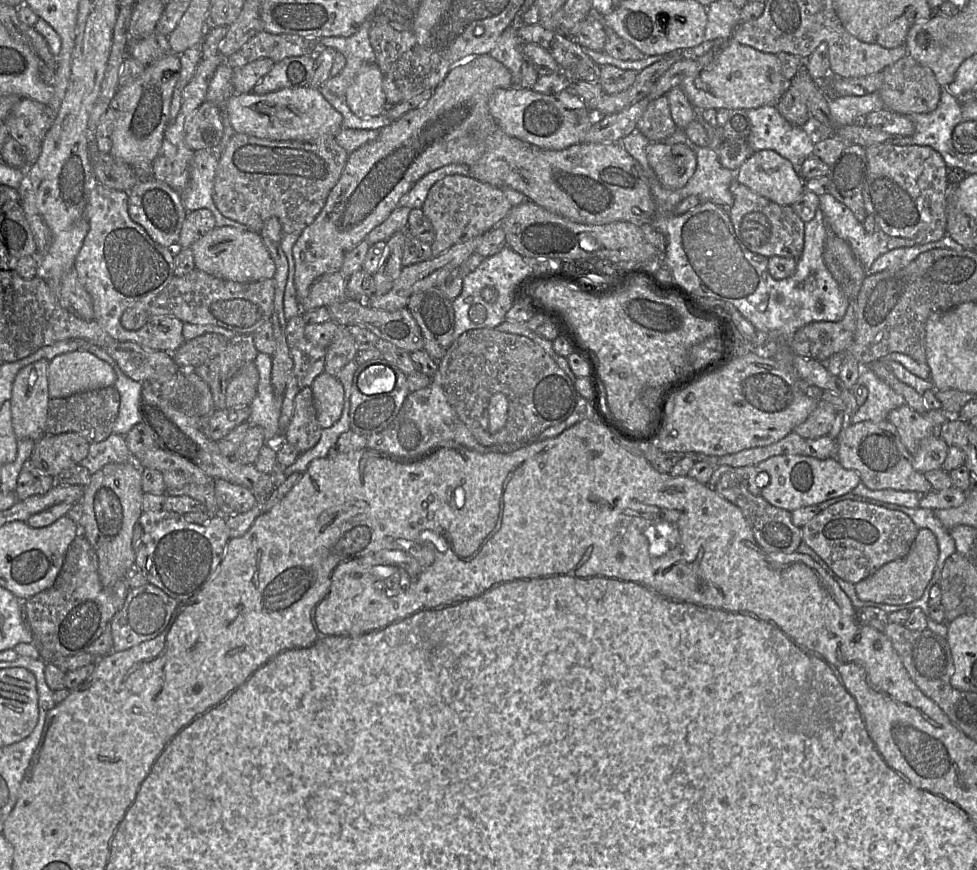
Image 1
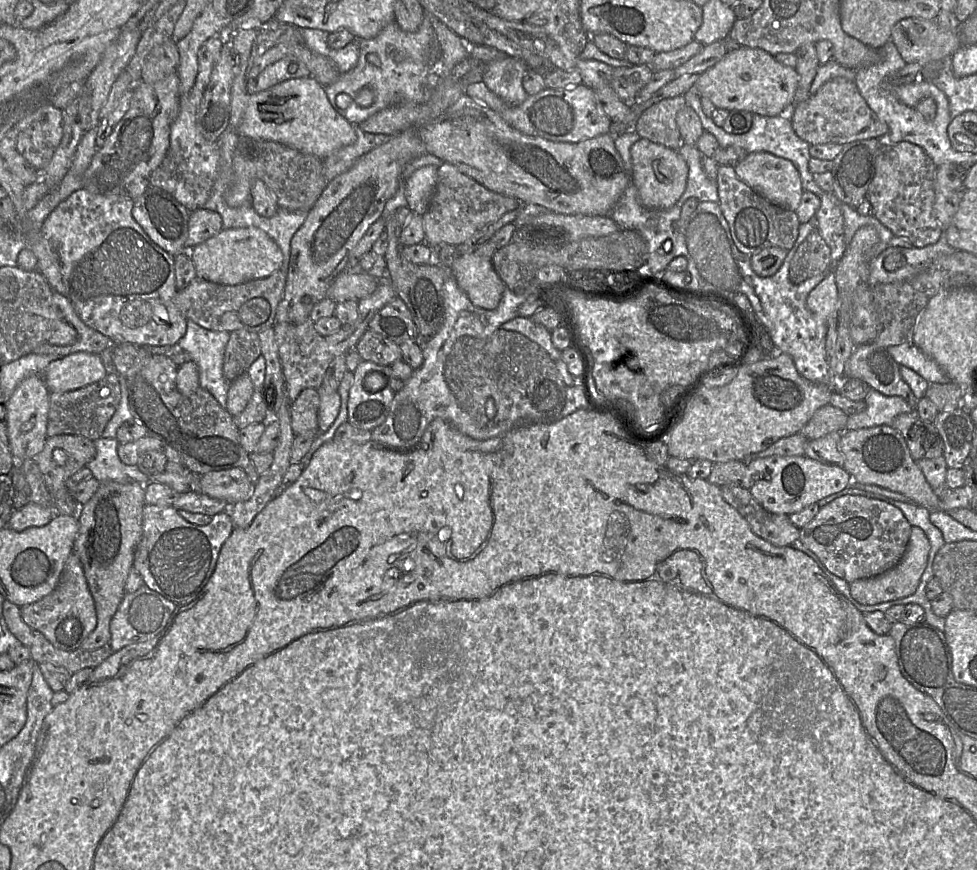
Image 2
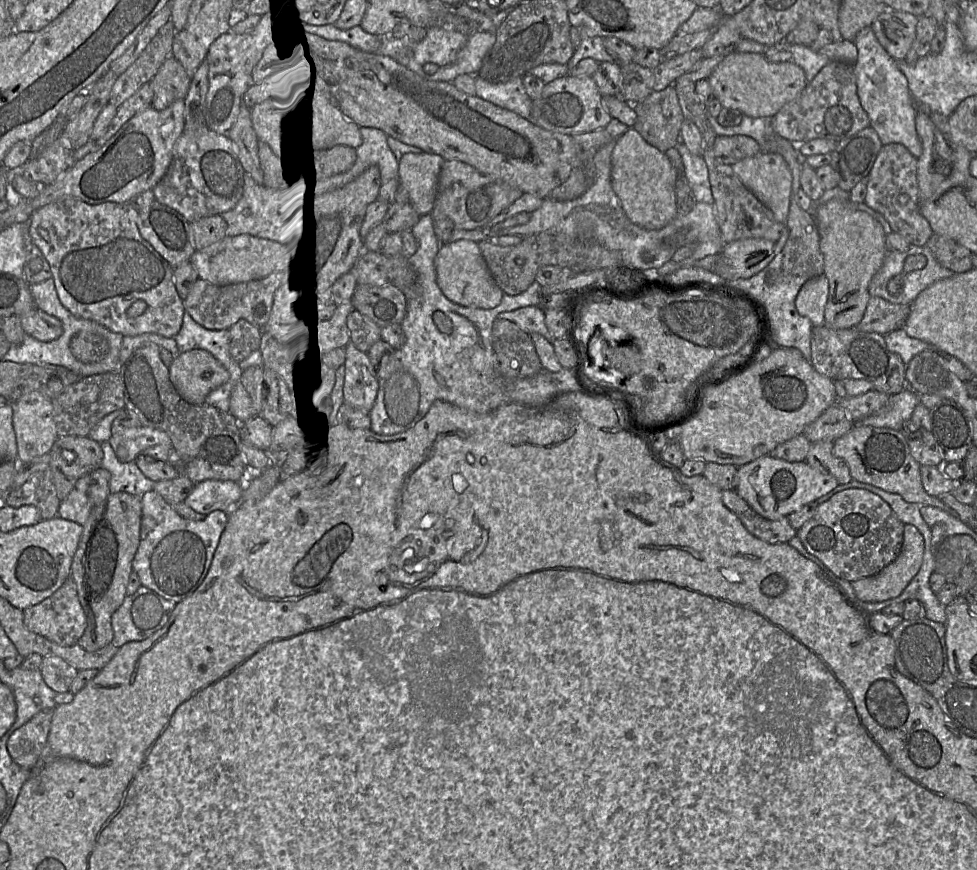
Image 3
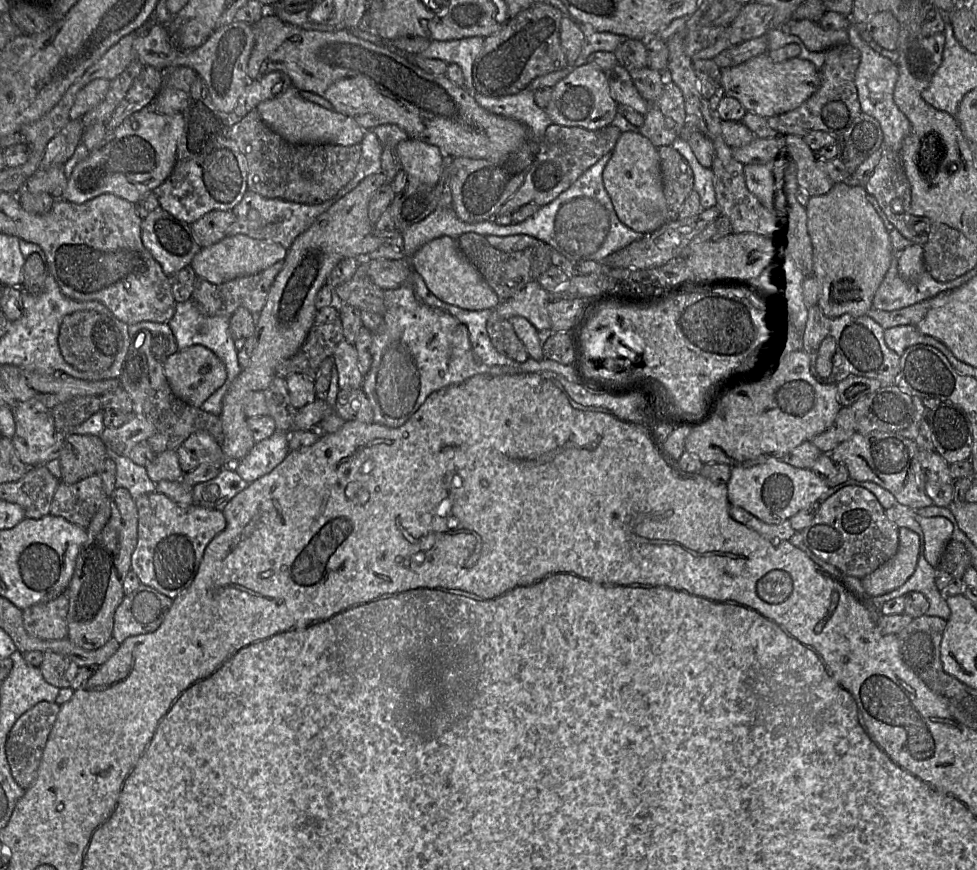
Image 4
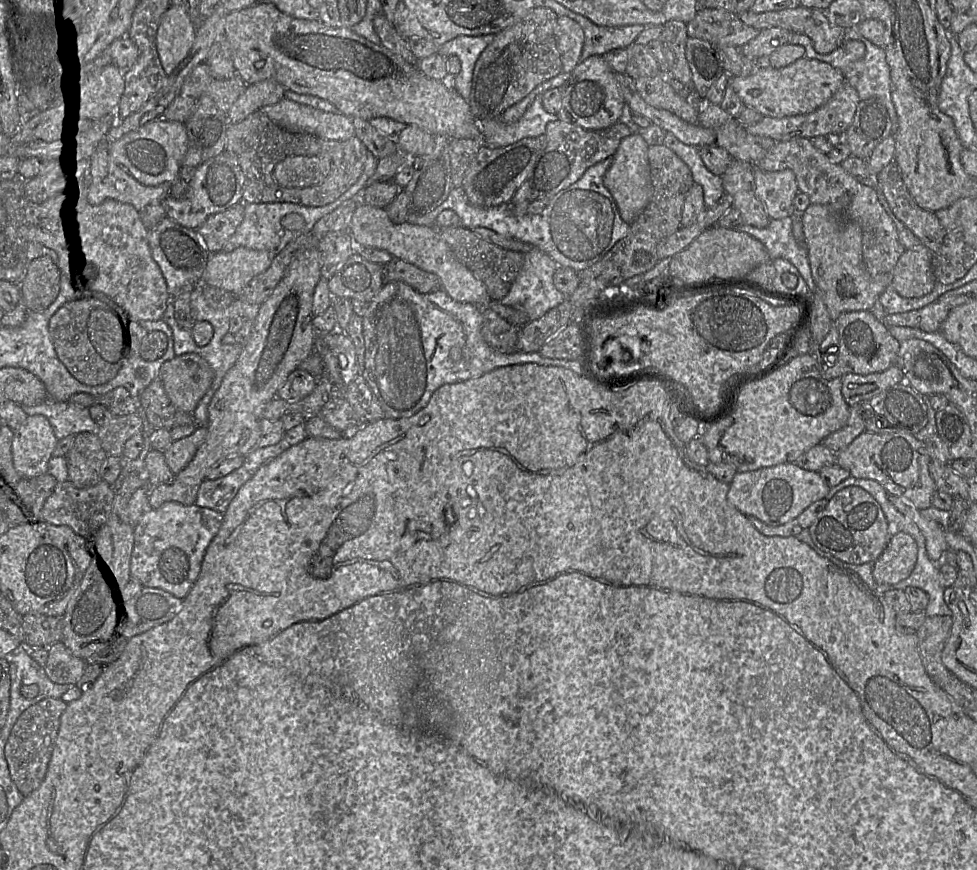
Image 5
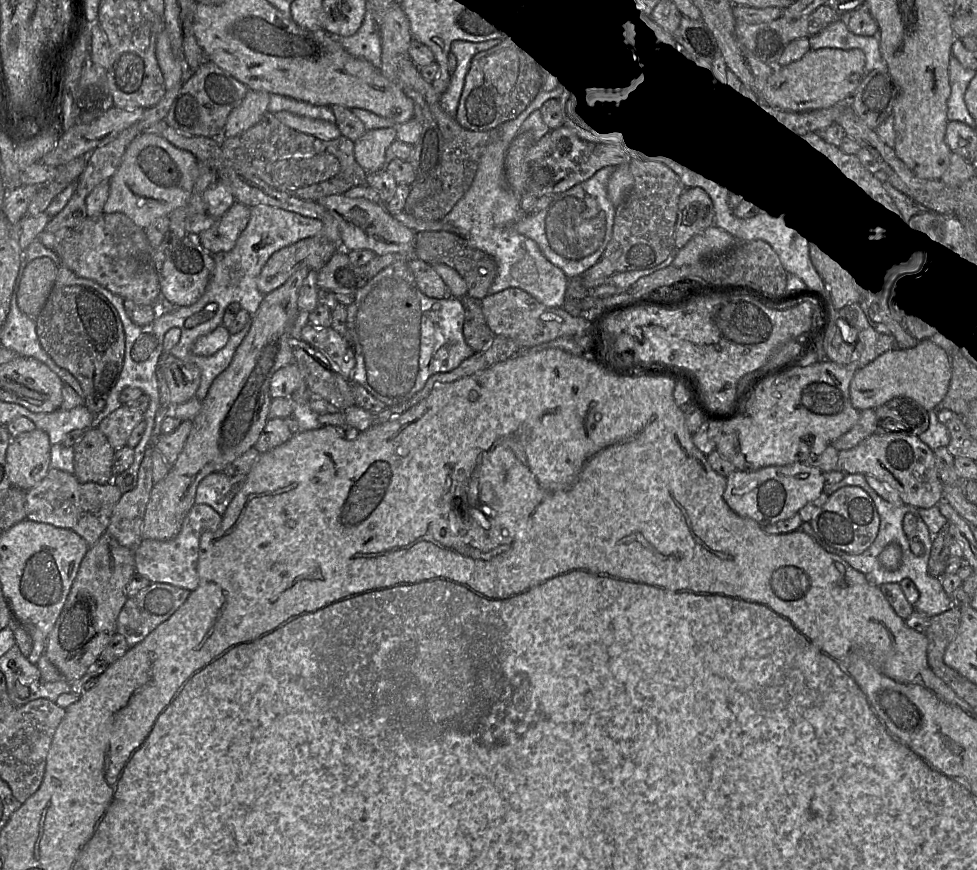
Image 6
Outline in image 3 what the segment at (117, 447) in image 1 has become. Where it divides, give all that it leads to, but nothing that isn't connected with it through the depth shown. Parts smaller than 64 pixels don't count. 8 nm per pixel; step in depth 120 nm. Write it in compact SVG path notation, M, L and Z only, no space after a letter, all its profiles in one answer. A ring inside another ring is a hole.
M108 441L101 443L103 459L101 468L110 472L110 493L127 492L141 497L154 490L155 483L138 468L135 462L122 463Z

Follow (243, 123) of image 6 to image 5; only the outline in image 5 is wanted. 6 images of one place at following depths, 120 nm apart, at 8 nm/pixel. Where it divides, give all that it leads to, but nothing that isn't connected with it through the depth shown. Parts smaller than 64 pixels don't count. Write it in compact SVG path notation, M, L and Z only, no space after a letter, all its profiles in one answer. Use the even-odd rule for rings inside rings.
M263 80L247 85L227 114L229 123L236 124L261 108L285 98L285 88L274 80Z

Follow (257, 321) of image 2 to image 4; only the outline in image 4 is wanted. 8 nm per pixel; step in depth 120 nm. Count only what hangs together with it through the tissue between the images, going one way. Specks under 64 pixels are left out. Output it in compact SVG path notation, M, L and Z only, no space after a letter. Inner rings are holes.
M281 260L258 273L237 277L222 284L213 284L202 278L197 278L191 299L199 312L205 316L227 316L230 318L239 307L246 308L257 316L265 305L269 289L283 264L284 260Z

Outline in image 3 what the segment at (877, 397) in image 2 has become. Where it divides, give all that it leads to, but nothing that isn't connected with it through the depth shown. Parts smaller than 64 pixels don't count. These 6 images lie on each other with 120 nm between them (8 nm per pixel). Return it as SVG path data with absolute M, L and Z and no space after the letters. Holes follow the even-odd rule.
M906 388L898 394L890 395L885 410L880 410L875 415L871 415L855 423L862 426L901 431L903 424L911 419L918 403L920 403L919 395Z

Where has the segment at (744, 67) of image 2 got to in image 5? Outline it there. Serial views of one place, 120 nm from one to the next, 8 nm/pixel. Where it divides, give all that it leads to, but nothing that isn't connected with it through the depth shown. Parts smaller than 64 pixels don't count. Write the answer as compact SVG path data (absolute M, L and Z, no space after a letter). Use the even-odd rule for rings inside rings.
M803 57L783 68L756 67L756 71L748 76L730 76L729 85L744 105L762 116L782 118L816 110L837 92L844 80L840 69L817 59Z

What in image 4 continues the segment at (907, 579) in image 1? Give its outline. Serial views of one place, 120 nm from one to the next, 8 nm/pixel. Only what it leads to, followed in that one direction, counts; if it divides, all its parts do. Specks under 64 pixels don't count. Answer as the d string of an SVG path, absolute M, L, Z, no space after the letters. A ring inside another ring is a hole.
M899 528L896 553L860 579L866 594L871 597L880 596L904 584L916 568L918 554L918 535L908 528Z

